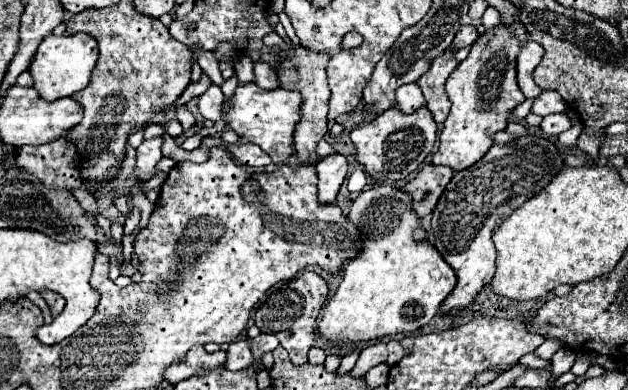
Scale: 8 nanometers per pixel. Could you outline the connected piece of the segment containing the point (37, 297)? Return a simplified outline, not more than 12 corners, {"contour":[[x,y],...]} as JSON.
{"contour":[[30,291],[27,297],[40,308],[46,324],[53,318],[45,300],[37,292]]}

